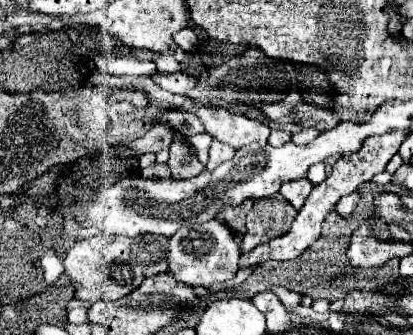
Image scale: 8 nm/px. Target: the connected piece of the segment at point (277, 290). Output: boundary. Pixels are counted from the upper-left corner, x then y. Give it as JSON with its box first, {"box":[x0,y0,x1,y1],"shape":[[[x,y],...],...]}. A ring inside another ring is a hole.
{"box":[270,286,300,308],"shape":[[[272,286],[270,290],[272,290],[272,292],[280,298],[280,302],[282,302],[284,306],[288,306],[288,308],[296,308],[298,302],[300,302],[300,296],[298,296],[296,292],[290,292],[290,290],[282,288],[282,286]]]}

